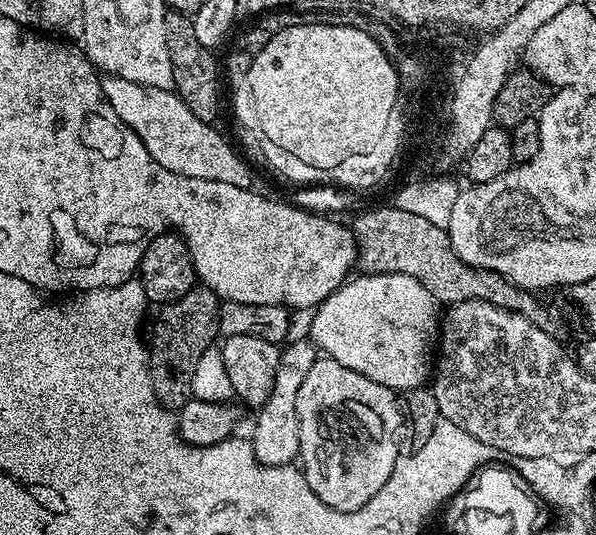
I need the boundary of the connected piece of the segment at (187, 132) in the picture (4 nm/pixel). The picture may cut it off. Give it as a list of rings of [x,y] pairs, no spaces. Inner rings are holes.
[[[108,75],[102,79],[102,92],[116,109],[116,117],[148,149],[156,165],[180,173],[180,177],[200,177],[200,181],[224,181],[224,185],[250,187],[251,164],[241,154],[234,152],[234,147],[217,131],[217,126],[200,121],[188,105],[173,90],[165,91],[148,85],[136,85],[136,81],[124,81],[122,77]]]

